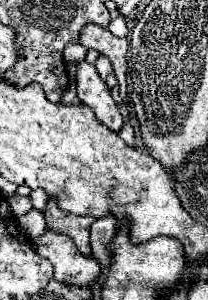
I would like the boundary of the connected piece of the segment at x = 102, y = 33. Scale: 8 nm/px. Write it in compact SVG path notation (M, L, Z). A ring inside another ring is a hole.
M88 24L82 32L80 32L80 44L96 50L100 54L104 54L106 58L110 58L112 68L114 68L114 76L118 80L118 88L120 88L120 96L124 106L128 106L128 96L126 96L126 68L128 68L127 54L130 48L126 38L116 38L110 34L108 28L96 26L96 24Z

